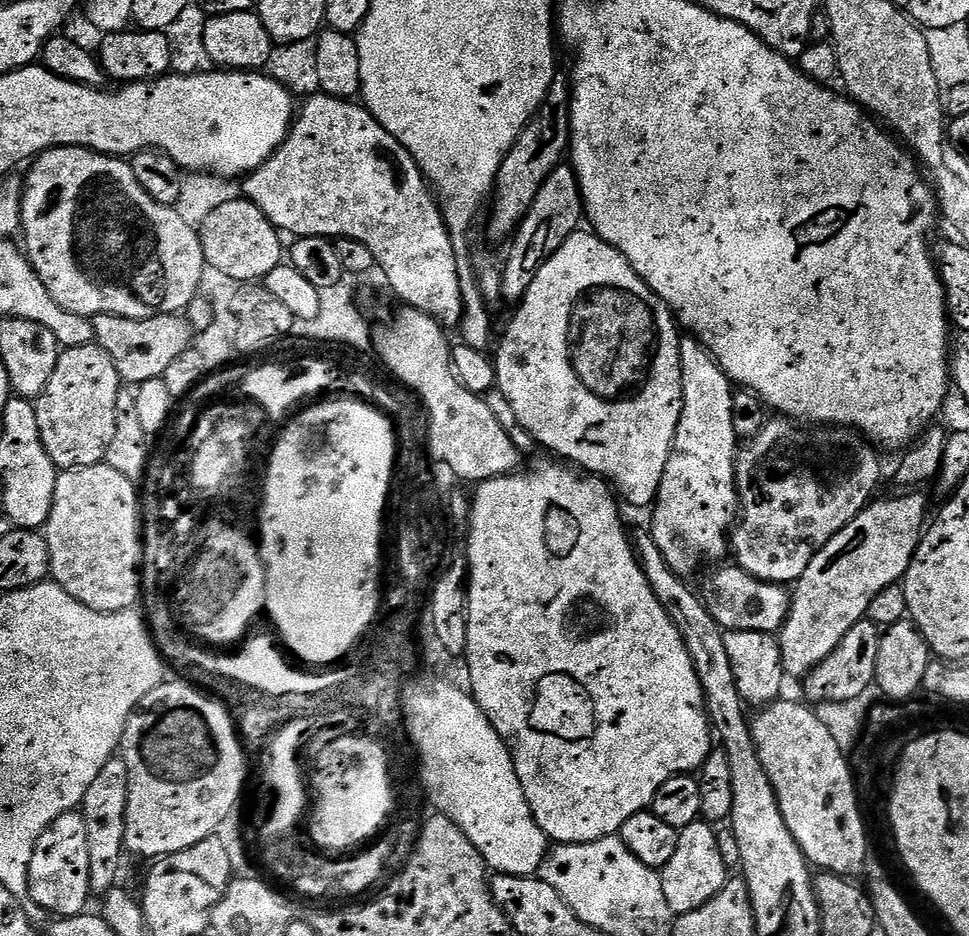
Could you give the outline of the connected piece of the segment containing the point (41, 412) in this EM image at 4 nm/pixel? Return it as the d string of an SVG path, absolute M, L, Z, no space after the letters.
M95 342L59 353L57 365L48 385L34 400L38 414L38 430L46 454L58 470L85 468L104 463L106 450L114 438L114 418L122 381L110 354Z

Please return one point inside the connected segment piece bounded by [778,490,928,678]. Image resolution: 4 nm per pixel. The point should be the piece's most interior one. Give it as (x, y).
(874, 550)

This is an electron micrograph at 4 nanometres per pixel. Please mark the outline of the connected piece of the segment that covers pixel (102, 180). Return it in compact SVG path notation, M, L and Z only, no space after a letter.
M52 148L35 157L28 170L28 181L23 181L22 184L21 223L25 244L23 247L38 278L42 278L42 286L50 290L50 298L54 298L54 302L58 302L62 310L85 318L121 316L135 320L149 320L155 316L174 316L183 313L188 303L197 299L199 292L196 291L204 280L204 272L206 273L199 231L195 227L191 228L176 213L175 207L154 202L154 198L150 198L150 194L146 194L146 190L138 186L138 178L134 178L134 170L127 159L119 156L105 156L103 152L94 152L90 148Z

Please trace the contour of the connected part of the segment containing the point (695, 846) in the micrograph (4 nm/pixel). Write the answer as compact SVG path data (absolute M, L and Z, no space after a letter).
M697 822L679 829L678 850L666 862L660 872L662 894L666 894L666 902L674 914L693 912L710 898L717 896L730 879L730 870L723 865L721 851L718 850L717 829L707 822Z

